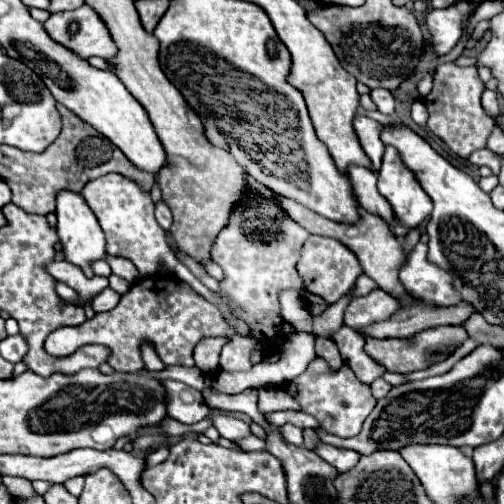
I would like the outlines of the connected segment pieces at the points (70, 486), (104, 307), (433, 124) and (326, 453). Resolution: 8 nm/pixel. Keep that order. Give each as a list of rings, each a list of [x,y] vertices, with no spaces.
[[[78,476],[66,480],[63,483],[63,485],[72,495],[78,497],[83,490],[84,483],[85,483],[85,476]]]
[[[106,288],[104,292],[100,292],[100,294],[92,300],[92,310],[94,310],[96,314],[108,312],[108,310],[112,310],[112,308],[118,304],[118,300],[120,300],[120,296],[118,296],[114,290]]]
[[[454,62],[442,64],[436,70],[434,76],[434,88],[432,92],[422,100],[424,106],[430,112],[428,128],[446,142],[446,146],[458,154],[460,158],[468,158],[474,150],[486,148],[486,140],[494,128],[494,120],[482,110],[480,96],[484,92],[484,84],[478,78],[478,70],[474,66],[470,68],[458,68]]]
[[[318,442],[316,448],[314,448],[314,452],[316,452],[322,460],[326,460],[328,464],[332,464],[338,472],[350,470],[350,468],[358,462],[358,458],[360,458],[360,454],[354,452],[354,450],[336,448],[336,446],[330,446],[330,444],[324,444],[324,442]]]

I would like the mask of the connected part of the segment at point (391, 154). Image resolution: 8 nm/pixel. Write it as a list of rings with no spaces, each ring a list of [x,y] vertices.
[[[386,148],[384,150],[384,160],[382,160],[382,168],[378,172],[378,192],[390,202],[392,210],[394,210],[394,218],[388,224],[390,232],[396,238],[406,236],[412,228],[418,228],[432,212],[432,200],[430,196],[418,186],[418,180],[414,178],[414,174],[410,174],[410,170],[406,170],[402,166],[402,160],[398,158],[398,152],[394,148]]]

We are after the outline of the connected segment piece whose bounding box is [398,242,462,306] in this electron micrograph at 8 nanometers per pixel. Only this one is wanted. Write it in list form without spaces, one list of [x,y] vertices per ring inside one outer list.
[[[418,242],[414,250],[408,254],[406,264],[400,268],[398,274],[404,290],[412,298],[424,304],[432,304],[432,306],[458,304],[462,298],[454,288],[450,274],[440,266],[432,264],[426,258],[426,254],[428,254],[428,246],[422,242]]]

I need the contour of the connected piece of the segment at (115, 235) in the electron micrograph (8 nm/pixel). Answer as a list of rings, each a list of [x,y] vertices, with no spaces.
[[[106,174],[94,182],[88,182],[82,190],[82,196],[94,216],[98,218],[100,228],[106,234],[106,250],[110,256],[122,256],[132,260],[136,270],[142,278],[154,276],[158,266],[166,266],[170,274],[174,274],[178,280],[190,284],[198,294],[202,294],[206,300],[210,300],[214,294],[176,258],[172,248],[166,242],[166,232],[158,226],[154,218],[154,204],[150,198],[150,192],[138,190],[138,184],[130,182],[128,178],[122,178],[120,174]]]

